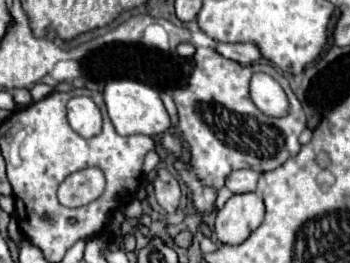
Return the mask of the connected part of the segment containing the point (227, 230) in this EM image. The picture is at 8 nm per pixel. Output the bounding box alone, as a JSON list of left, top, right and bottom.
[216,192,266,244]

